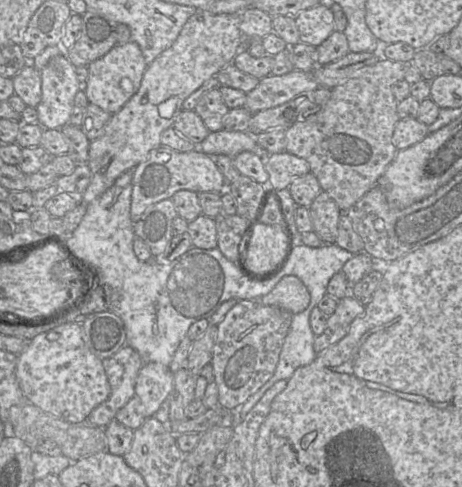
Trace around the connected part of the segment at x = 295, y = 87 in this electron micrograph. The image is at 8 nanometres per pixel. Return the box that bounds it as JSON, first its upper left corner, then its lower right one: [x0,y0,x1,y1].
[245,69,317,113]

